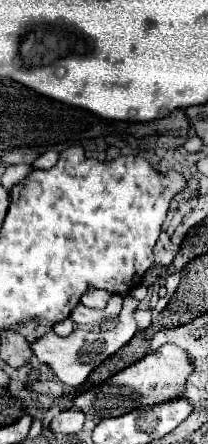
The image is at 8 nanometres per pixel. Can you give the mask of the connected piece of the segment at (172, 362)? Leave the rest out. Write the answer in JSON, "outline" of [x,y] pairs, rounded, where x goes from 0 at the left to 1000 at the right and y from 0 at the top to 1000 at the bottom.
{"outline":[[[784,777],[755,791],[707,795],[678,813],[639,818],[630,827],[524,849],[495,867],[466,867],[438,881],[389,885],[361,899],[361,921],[457,939],[466,948],[505,939],[572,939],[639,921],[784,908],[851,890],[880,890],[880,867],[909,840],[918,840],[918,813],[899,813],[899,795],[880,795],[880,786],[861,786],[851,777]]]}

